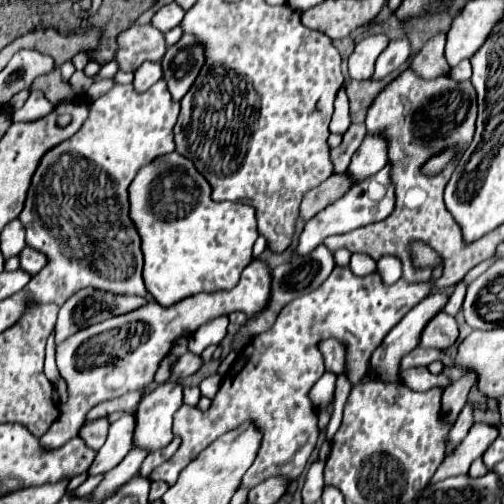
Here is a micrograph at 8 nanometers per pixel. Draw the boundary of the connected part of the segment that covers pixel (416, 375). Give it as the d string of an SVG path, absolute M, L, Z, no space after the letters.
M415 367L415 369L407 369L399 375L399 379L415 391L429 391L429 387L447 387L451 381L447 377L437 377L431 375L425 367Z

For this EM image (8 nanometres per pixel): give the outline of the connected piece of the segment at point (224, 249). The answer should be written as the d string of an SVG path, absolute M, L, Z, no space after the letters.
M179 153L159 157L139 171L129 185L129 203L129 215L143 241L143 281L161 307L171 307L197 293L227 291L237 285L259 237L251 205L213 201L205 177Z

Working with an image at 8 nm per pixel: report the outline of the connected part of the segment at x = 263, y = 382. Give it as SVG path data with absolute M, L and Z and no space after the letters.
M335 265L321 287L285 305L275 325L253 337L253 341L237 355L207 411L183 405L175 413L173 433L181 437L181 445L169 461L153 469L149 481L165 481L171 487L183 467L201 453L201 447L211 445L217 435L239 427L243 421L253 421L259 427L263 443L255 463L245 473L241 487L251 489L275 475L297 479L319 437L317 411L309 399L311 387L326 372L319 343L329 337L339 337L347 343L347 377L351 383L357 383L365 375L369 357L381 345L385 335L415 307L415 303L431 293L437 277L441 277L441 273L433 273L431 281L425 283L405 283L399 279L397 283L387 285L377 271L357 277L347 265Z

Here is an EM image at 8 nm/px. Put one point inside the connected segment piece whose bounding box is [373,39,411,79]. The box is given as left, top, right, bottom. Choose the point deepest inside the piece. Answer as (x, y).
(397, 51)

